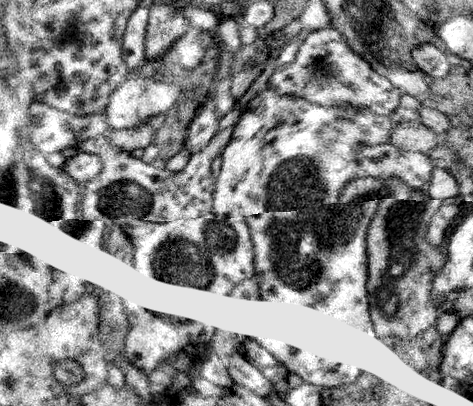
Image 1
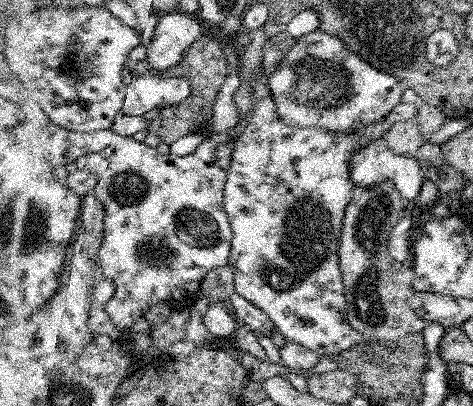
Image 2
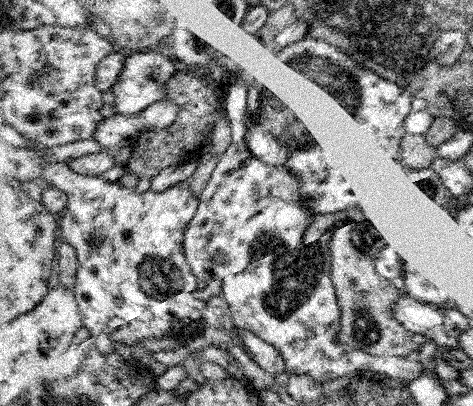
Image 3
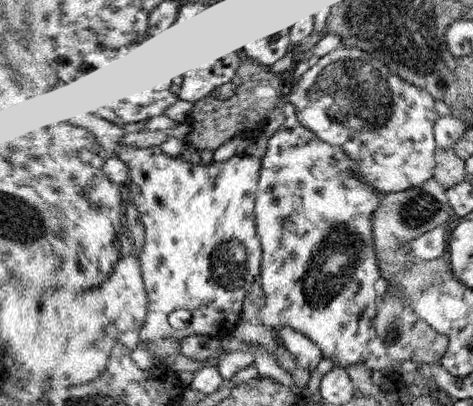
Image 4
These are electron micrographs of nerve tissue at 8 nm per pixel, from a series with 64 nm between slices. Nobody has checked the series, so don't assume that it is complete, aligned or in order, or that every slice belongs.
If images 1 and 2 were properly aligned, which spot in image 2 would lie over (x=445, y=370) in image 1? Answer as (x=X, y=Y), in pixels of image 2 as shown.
(x=437, y=366)

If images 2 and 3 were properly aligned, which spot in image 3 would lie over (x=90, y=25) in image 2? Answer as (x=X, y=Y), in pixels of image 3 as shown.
(x=59, y=36)

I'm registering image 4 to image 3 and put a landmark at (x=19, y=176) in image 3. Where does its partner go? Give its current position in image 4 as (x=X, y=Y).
(x=77, y=148)

